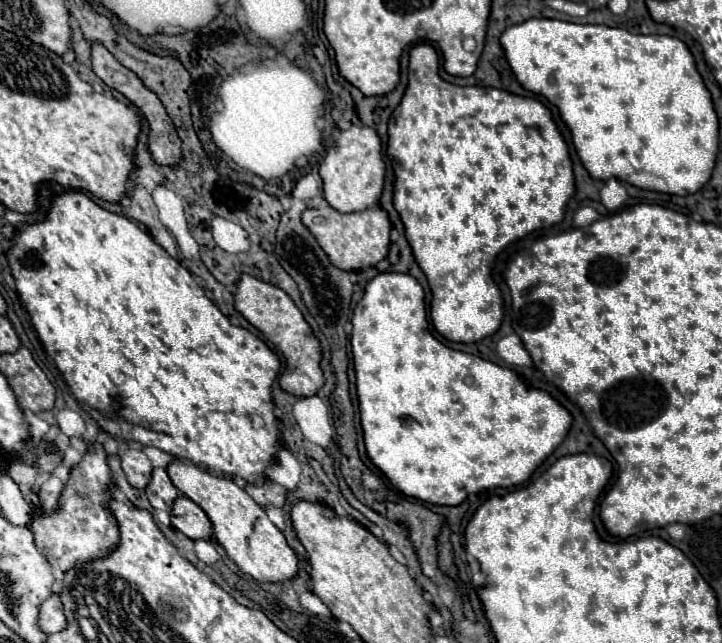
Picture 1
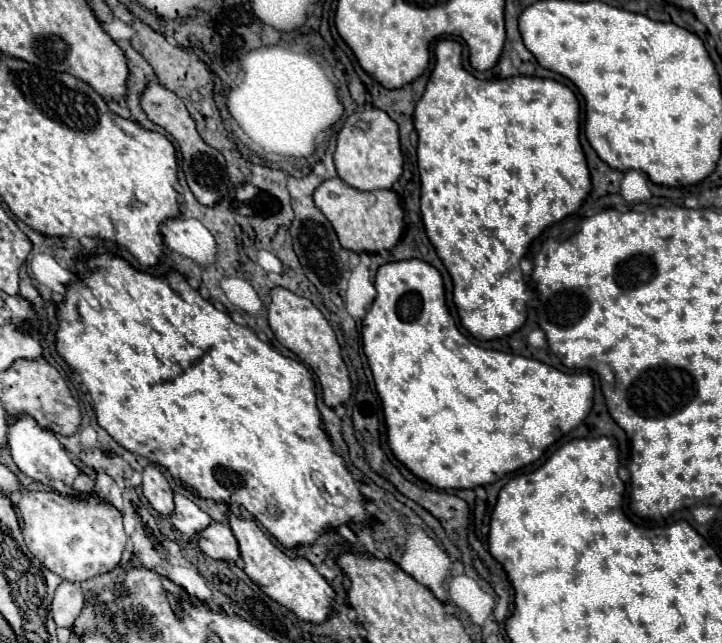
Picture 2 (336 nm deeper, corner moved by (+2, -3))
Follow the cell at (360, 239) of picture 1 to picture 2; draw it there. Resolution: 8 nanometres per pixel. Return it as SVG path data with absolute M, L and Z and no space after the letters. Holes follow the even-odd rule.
M334 177L324 181L314 191L314 205L332 223L344 249L372 255L384 249L392 249L402 235L402 205L394 191L380 189L372 193L360 193L356 189L348 189L338 177Z

